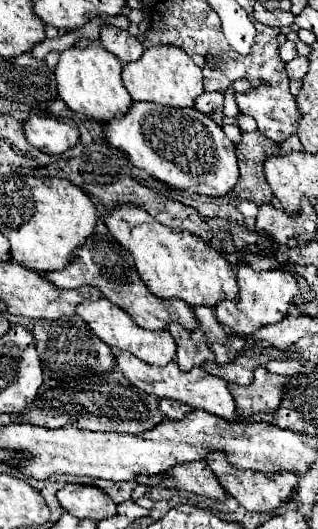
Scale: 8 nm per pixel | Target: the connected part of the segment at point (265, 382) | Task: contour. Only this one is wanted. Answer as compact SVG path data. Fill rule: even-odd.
M266 368L254 370L254 382L248 386L228 384L230 394L236 402L236 414L240 418L248 418L256 412L272 414L280 406L282 388L288 382L288 376L270 374Z

